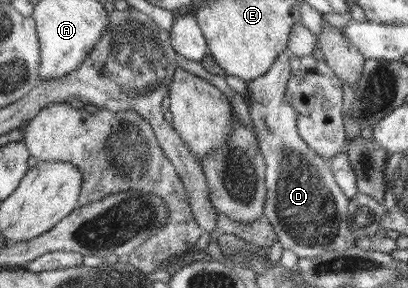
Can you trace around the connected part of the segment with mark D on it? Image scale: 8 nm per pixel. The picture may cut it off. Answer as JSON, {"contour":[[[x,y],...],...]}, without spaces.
{"contour":[[[291,54],[278,56],[270,70],[247,82],[251,118],[257,131],[260,152],[264,155],[266,204],[263,216],[278,235],[278,242],[300,259],[344,252],[355,246],[348,226],[348,200],[338,186],[328,163],[304,142],[297,128],[295,111],[284,98],[290,78]]]}

